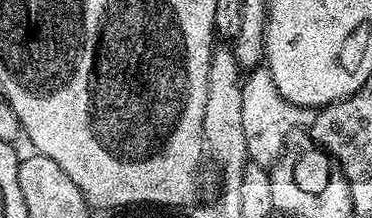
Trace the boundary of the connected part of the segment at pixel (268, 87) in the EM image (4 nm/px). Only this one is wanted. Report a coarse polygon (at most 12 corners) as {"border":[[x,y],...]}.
{"border":[[256,67],[241,89],[250,161],[267,168],[313,122]]}

